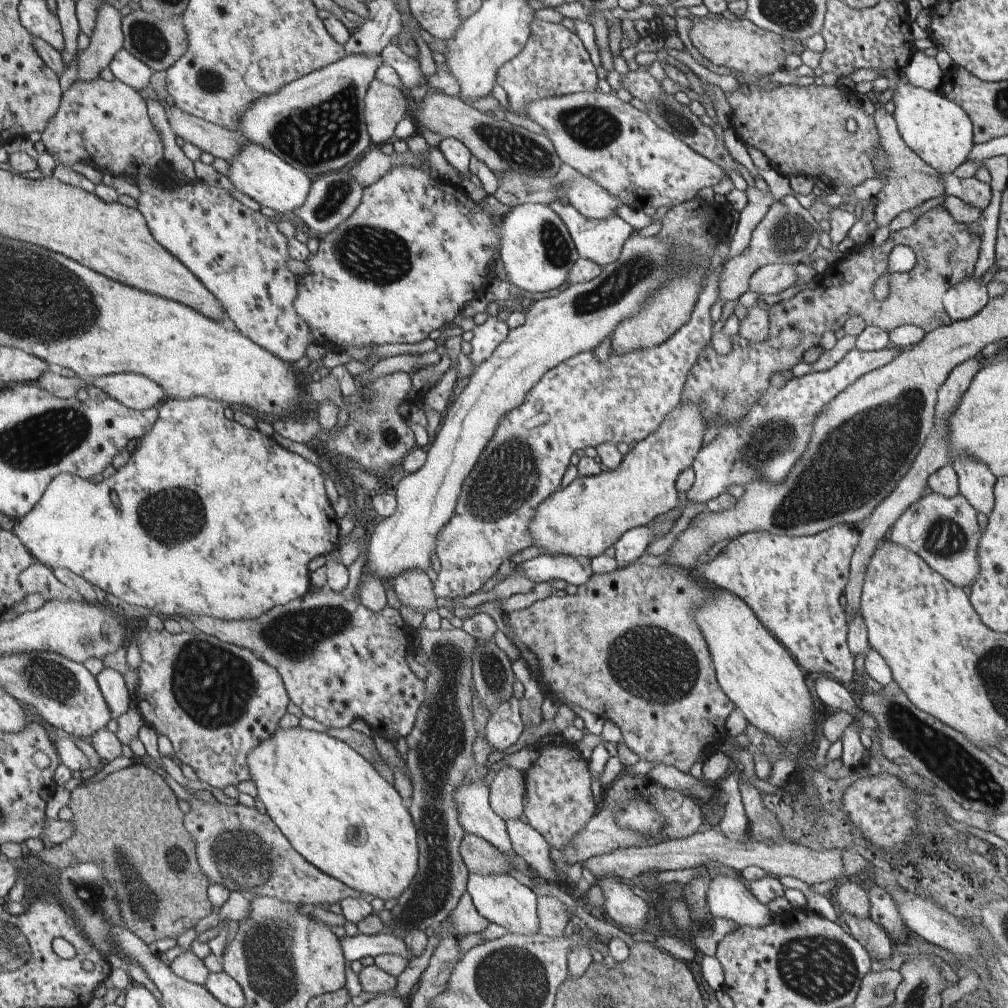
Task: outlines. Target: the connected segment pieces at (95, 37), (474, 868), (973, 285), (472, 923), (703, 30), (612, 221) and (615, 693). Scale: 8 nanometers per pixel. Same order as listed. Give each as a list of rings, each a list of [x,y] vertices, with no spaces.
[[[108,3],[98,8],[96,28],[90,37],[89,46],[78,54],[76,81],[90,82],[100,79],[100,72],[108,67],[118,51],[122,50],[122,18],[120,11]]]
[[[466,834],[466,838],[462,839],[461,856],[470,872],[480,876],[509,875],[516,869],[510,856],[502,854],[490,842],[473,834]]]
[[[970,277],[966,282],[952,286],[943,294],[943,305],[952,321],[959,321],[978,314],[988,304],[986,284],[982,279]]]
[[[468,892],[462,894],[460,898],[460,904],[454,908],[450,916],[448,916],[448,922],[452,922],[454,930],[452,930],[452,936],[468,936],[474,932],[482,932],[485,928],[488,928],[488,920],[484,920],[478,910],[472,902],[472,897]]]
[[[706,15],[692,16],[692,28],[689,37],[696,49],[704,58],[717,66],[725,66],[730,70],[738,70],[756,80],[772,75],[784,67],[787,56],[800,56],[805,50],[802,42],[781,37],[769,30],[762,30],[746,17],[733,18]]]
[[[554,201],[549,206],[565,221],[566,228],[569,229],[570,236],[573,237],[574,244],[577,247],[578,256],[592,260],[601,267],[620,259],[622,248],[634,232],[634,228],[618,215],[614,218],[608,218],[608,220],[596,220],[582,216],[582,213],[578,212],[575,206],[561,204],[560,201]]]
[[[636,562],[632,566],[621,567],[614,572],[610,572],[610,574],[592,574],[590,580],[586,584],[581,584],[574,595],[560,597],[554,592],[548,598],[537,600],[528,608],[522,608],[518,612],[507,614],[504,624],[508,630],[505,635],[510,638],[509,640],[513,644],[518,641],[524,644],[521,647],[528,648],[536,656],[538,668],[531,669],[531,672],[535,675],[536,680],[542,684],[542,690],[546,693],[548,701],[556,703],[557,706],[567,704],[569,707],[584,709],[605,721],[608,719],[614,722],[622,732],[622,740],[641,759],[668,764],[682,772],[689,773],[692,765],[696,764],[700,758],[706,760],[707,757],[725,744],[725,740],[729,736],[725,727],[726,718],[736,707],[732,699],[724,694],[721,685],[718,684],[705,636],[702,636],[701,628],[698,628],[698,624],[692,618],[692,608],[696,608],[702,602],[706,602],[708,598],[712,598],[712,592],[706,586],[700,586],[696,579],[699,578],[693,577],[689,572],[666,566],[666,563],[662,563],[660,566],[650,566],[642,562]]]

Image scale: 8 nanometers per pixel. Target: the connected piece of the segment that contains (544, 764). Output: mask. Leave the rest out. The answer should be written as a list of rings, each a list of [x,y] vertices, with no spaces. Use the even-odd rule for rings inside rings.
[[[560,744],[546,746],[540,751],[540,756],[530,768],[524,772],[525,802],[523,815],[528,818],[528,824],[537,830],[548,844],[563,851],[566,844],[578,836],[586,824],[590,822],[596,804],[590,790],[590,772],[588,764],[582,760],[582,754],[576,746]]]

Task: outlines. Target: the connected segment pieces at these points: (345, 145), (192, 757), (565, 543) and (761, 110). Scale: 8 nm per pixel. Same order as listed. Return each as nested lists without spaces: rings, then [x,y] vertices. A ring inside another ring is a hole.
[[[350,54],[334,64],[304,75],[287,84],[286,88],[280,88],[276,94],[262,95],[255,100],[254,104],[240,116],[238,132],[247,141],[270,150],[311,178],[319,177],[324,172],[336,172],[348,166],[350,162],[358,160],[370,146],[364,114],[365,98],[370,82],[382,64],[381,55]]]
[[[142,628],[135,636],[136,642],[138,642],[138,648],[140,648],[140,654],[142,657],[142,663],[138,670],[138,680],[140,680],[140,688],[136,696],[138,697],[138,709],[140,710],[145,724],[151,726],[156,730],[158,734],[164,734],[168,736],[172,746],[174,748],[175,759],[181,764],[188,764],[190,766],[198,780],[214,786],[214,788],[225,789],[229,786],[237,786],[242,782],[252,779],[249,769],[249,755],[258,744],[268,740],[270,736],[274,735],[274,732],[280,727],[280,718],[286,714],[288,704],[290,702],[288,689],[285,687],[285,681],[282,680],[281,673],[273,665],[269,665],[266,661],[263,661],[261,657],[258,657],[255,653],[250,652],[250,649],[226,643],[221,641],[218,637],[207,635],[202,632],[200,634],[189,633],[170,633],[164,630],[160,632],[154,632],[150,628]]]
[[[680,403],[662,420],[661,427],[656,432],[630,447],[618,468],[602,471],[600,474],[589,477],[577,476],[565,488],[544,500],[530,522],[530,536],[534,540],[532,546],[542,547],[546,556],[562,554],[562,556],[584,557],[590,560],[601,555],[606,548],[620,540],[625,532],[651,524],[659,514],[670,512],[677,506],[681,506],[682,498],[676,490],[676,480],[680,473],[693,466],[694,459],[701,450],[700,446],[702,446],[707,427],[708,424],[698,404]]]
[[[751,81],[749,85],[747,84],[739,84],[738,90],[726,92],[726,100],[728,100],[728,104],[730,104],[732,108],[732,120],[730,120],[731,127],[735,130],[736,135],[746,141],[746,146],[752,146],[752,148],[758,148],[758,150],[762,150],[764,154],[769,158],[770,165],[779,172],[781,175],[785,175],[786,177],[795,177],[797,175],[810,176],[812,179],[816,178],[826,178],[830,182],[830,185],[833,188],[840,186],[858,186],[862,184],[864,180],[876,180],[876,168],[874,168],[874,164],[872,164],[872,156],[874,156],[874,152],[878,152],[880,150],[880,135],[878,134],[876,123],[873,116],[868,116],[864,109],[861,109],[858,101],[856,100],[856,92],[849,91],[847,89],[837,88],[836,85],[808,85],[808,86],[798,86],[793,85],[792,83],[778,86],[775,88],[772,86],[771,90],[765,90],[764,87],[758,85],[758,82]],[[848,120],[856,120],[857,122],[857,130],[854,132],[849,132],[846,129],[846,122]]]

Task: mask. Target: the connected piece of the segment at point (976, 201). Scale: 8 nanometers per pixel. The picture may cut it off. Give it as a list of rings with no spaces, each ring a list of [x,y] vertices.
[[[943,173],[940,175],[940,182],[944,186],[946,195],[954,195],[963,200],[966,204],[984,211],[990,204],[992,190],[988,183],[970,177],[959,179],[954,173]]]

